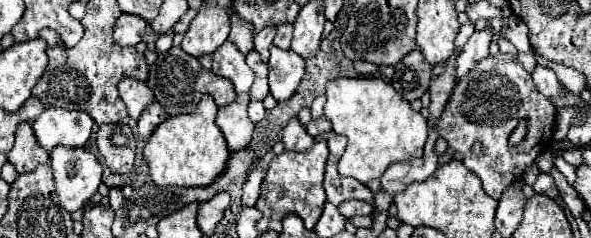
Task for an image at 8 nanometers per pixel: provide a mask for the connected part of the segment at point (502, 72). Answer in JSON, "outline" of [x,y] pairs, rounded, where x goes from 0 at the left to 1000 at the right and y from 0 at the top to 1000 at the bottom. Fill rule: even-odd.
{"outline":[[[853,223],[839,239],[826,231],[768,357],[751,475],[741,500],[741,567],[751,576],[768,634],[785,651],[782,685],[816,752],[819,803],[832,836],[846,836],[849,803],[873,761],[931,601],[937,559],[937,483],[941,450],[907,374],[900,324],[876,248]],[[883,500],[893,500],[893,634],[887,651],[883,609],[870,618],[860,601],[860,576]],[[802,601],[816,609],[812,651],[802,651]]]}

